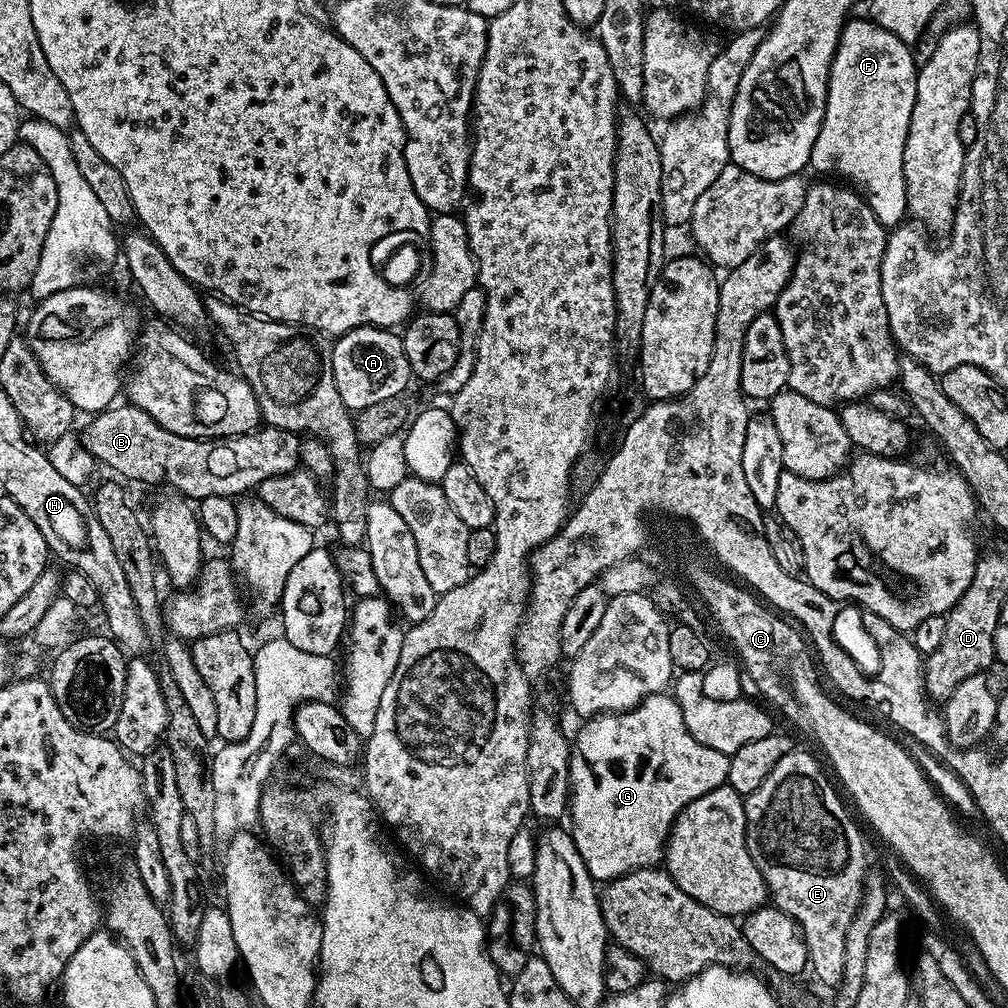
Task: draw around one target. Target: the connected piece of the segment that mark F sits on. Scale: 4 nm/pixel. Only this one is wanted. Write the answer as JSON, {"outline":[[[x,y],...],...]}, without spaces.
{"outline":[[[871,18],[849,19],[838,38],[836,53],[828,75],[828,97],[822,126],[814,142],[811,171],[837,172],[845,176],[849,185],[863,193],[864,200],[874,210],[878,222],[891,230],[908,216],[908,199],[904,181],[904,147],[910,130],[910,114],[916,101],[916,73],[918,60],[912,57],[913,49],[902,38],[890,34]]]}

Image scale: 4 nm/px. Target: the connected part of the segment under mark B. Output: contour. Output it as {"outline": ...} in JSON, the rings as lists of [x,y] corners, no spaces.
{"outline":[[[131,402],[124,405],[105,408],[103,412],[95,413],[91,417],[88,429],[82,432],[82,439],[86,450],[90,452],[96,462],[113,468],[120,476],[128,480],[145,480],[148,484],[156,484],[165,480],[169,489],[175,490],[181,496],[188,497],[193,502],[211,496],[243,497],[251,490],[259,489],[266,478],[281,476],[287,472],[295,472],[300,458],[300,440],[297,433],[287,432],[281,428],[261,426],[255,432],[247,432],[241,436],[221,436],[207,440],[195,440],[189,436],[179,436],[166,430],[146,410],[136,408]]]}

